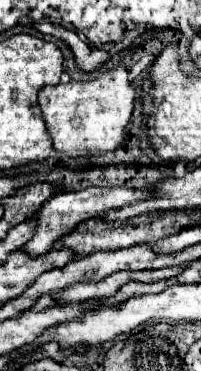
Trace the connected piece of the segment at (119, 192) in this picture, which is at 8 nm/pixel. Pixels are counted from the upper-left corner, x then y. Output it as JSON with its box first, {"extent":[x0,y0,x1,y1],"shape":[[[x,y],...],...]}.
{"extent":[23,187,143,257],"shape":[[[89,187],[83,191],[69,191],[69,193],[55,193],[37,213],[39,225],[35,229],[33,239],[23,247],[25,253],[31,257],[39,257],[51,251],[53,241],[59,241],[63,233],[69,233],[79,221],[87,221],[99,217],[99,213],[107,213],[107,209],[119,209],[119,205],[131,205],[131,201],[141,201],[143,189],[127,189],[127,187]]]}

